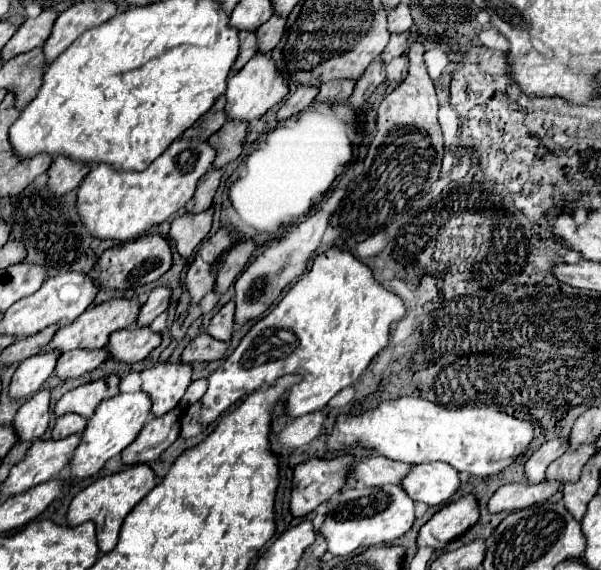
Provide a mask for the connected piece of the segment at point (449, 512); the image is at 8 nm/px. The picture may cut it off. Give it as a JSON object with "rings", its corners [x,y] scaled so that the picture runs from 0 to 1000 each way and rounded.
{"rings":[[[769,868],[765,875],[739,886],[722,907],[699,928],[696,960],[739,963],[752,946],[775,935],[799,911],[795,875],[789,868]]]}

